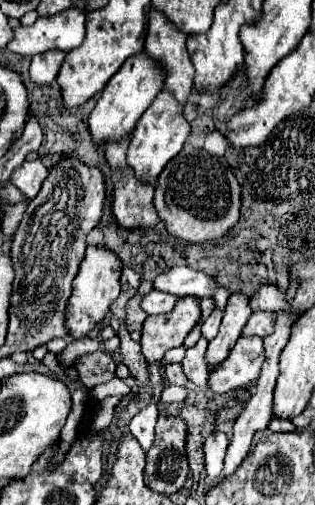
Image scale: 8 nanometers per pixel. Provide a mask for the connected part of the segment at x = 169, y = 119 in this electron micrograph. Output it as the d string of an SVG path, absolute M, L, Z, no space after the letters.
M160 91L152 105L138 119L128 145L128 165L134 169L136 179L146 185L154 185L166 163L180 153L188 133L190 125L182 115L182 107L178 107L176 99L168 91Z

